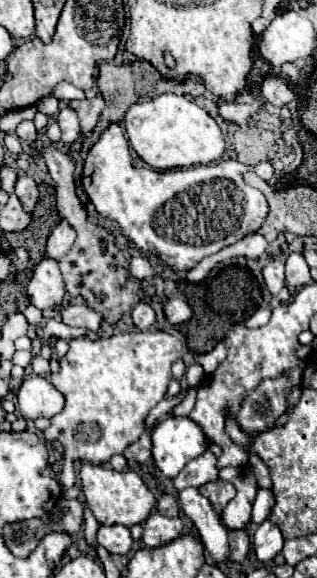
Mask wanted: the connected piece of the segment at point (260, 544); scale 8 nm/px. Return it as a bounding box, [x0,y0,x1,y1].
[253,520,283,562]

